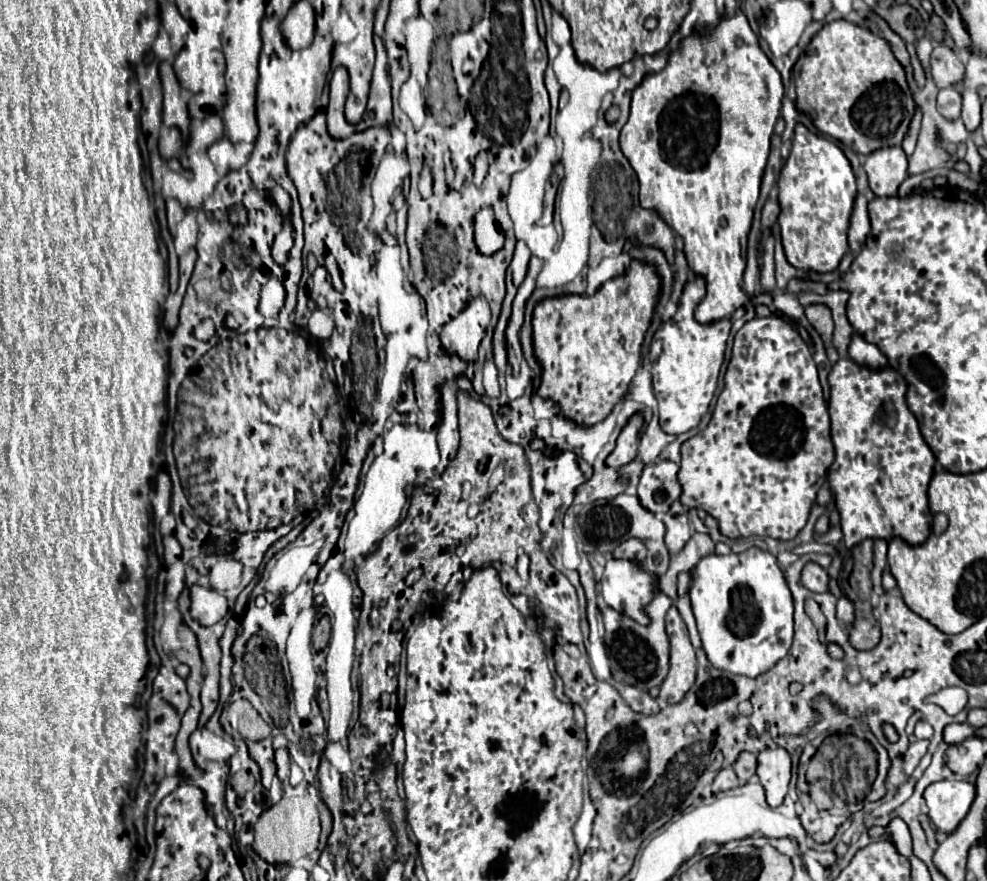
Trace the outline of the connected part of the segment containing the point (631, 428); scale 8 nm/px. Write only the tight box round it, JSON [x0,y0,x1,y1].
[606,413,643,467]

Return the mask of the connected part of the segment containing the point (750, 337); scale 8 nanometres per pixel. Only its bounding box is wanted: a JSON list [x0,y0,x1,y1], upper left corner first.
[678,317,834,539]

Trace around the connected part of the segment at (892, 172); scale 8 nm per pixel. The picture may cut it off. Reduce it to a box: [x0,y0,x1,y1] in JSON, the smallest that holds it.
[864,147,908,197]

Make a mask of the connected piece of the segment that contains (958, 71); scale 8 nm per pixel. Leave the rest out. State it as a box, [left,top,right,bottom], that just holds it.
[930,45,964,87]

